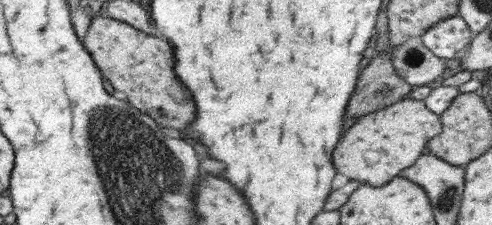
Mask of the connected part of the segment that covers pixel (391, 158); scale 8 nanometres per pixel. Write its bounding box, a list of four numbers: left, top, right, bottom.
[333,98,441,187]

